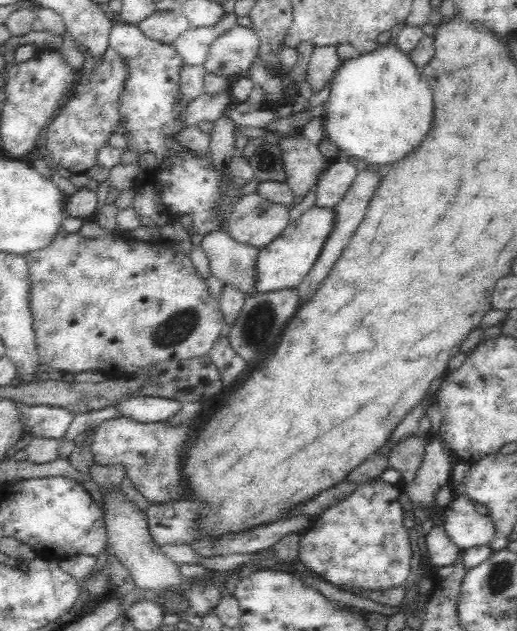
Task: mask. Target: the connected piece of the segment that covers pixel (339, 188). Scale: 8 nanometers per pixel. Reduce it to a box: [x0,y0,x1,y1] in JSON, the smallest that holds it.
[316,157,359,208]

